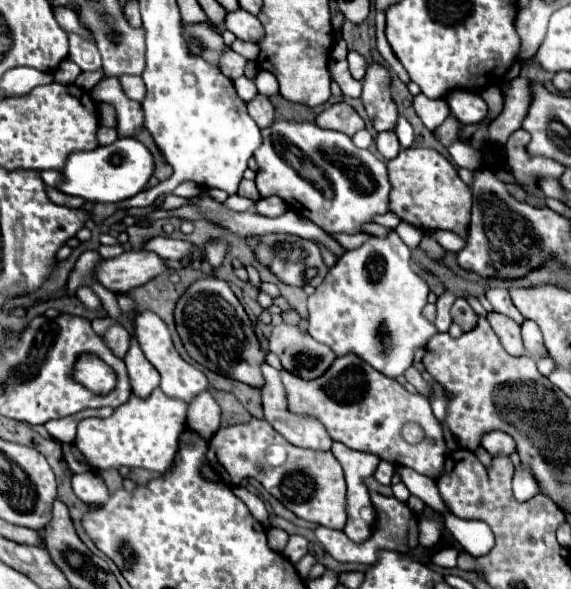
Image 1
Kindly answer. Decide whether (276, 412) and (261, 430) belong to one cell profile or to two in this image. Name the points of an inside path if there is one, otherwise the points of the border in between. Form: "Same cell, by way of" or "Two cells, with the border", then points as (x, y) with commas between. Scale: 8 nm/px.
Two cells, with the border (264, 418), (273, 425), (276, 432), (279, 432), (289, 443), (297, 447), (321, 451), (331, 450)

